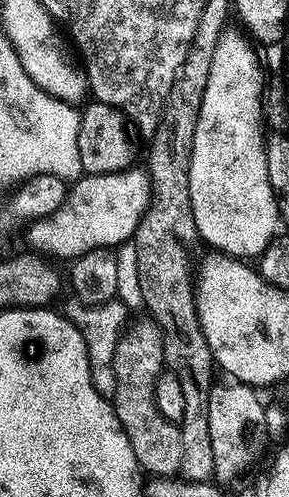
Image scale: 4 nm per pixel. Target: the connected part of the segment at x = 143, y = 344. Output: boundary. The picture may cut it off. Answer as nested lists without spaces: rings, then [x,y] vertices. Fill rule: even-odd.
[[[144,319],[137,326],[130,328],[118,343],[114,355],[113,367],[117,386],[111,398],[113,410],[119,419],[122,431],[131,439],[131,451],[135,451],[135,459],[141,464],[142,470],[153,477],[172,477],[180,474],[183,463],[183,439],[181,430],[174,422],[167,420],[159,411],[155,403],[155,383],[158,373],[165,369],[165,356],[163,355],[163,339],[159,327],[152,320]]]

